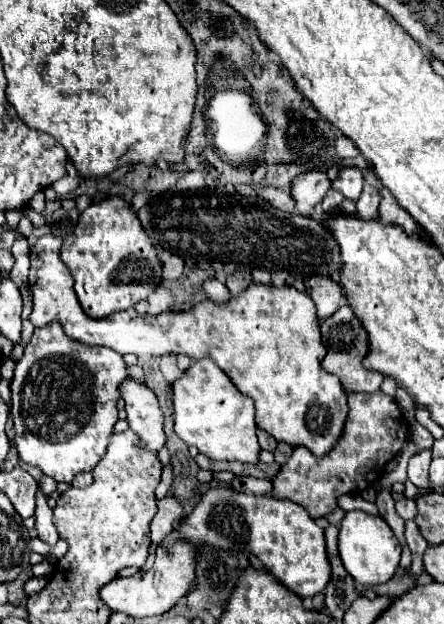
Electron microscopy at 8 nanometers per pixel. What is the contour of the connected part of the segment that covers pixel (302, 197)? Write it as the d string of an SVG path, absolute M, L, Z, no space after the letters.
M304 171L292 183L292 195L296 199L296 209L302 213L312 211L332 187L332 181L324 171Z

